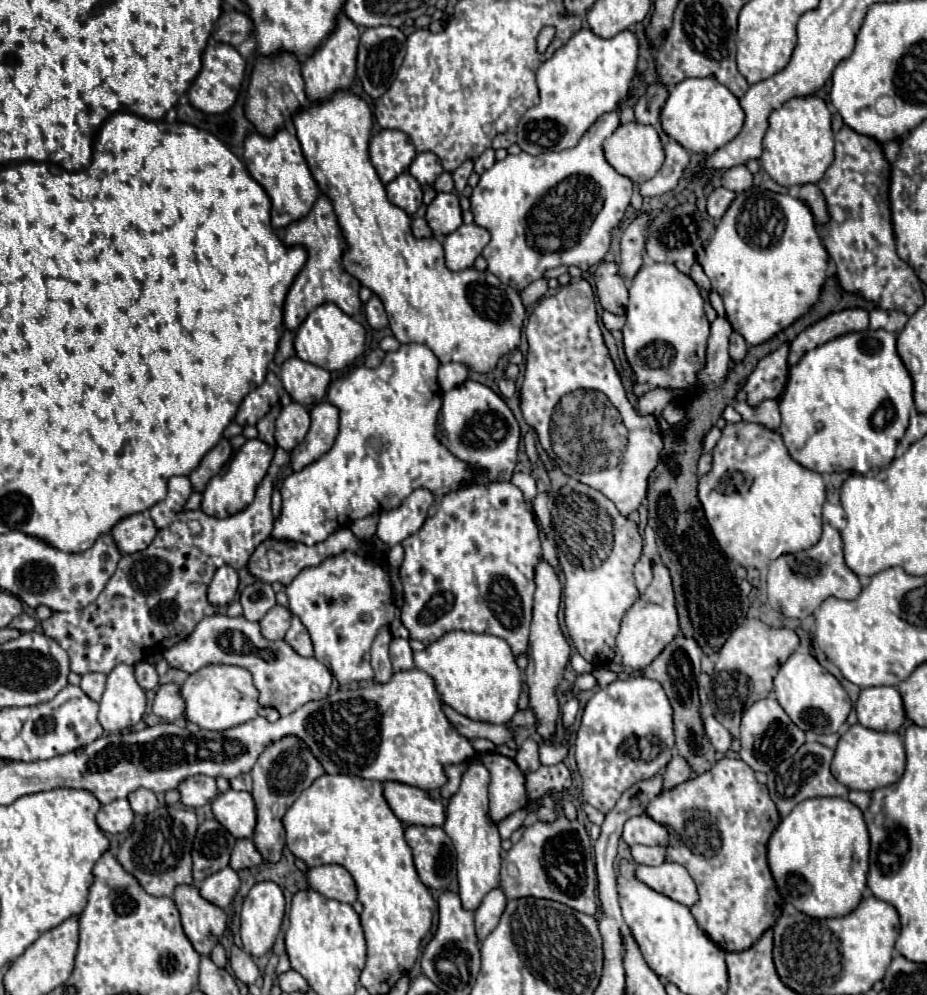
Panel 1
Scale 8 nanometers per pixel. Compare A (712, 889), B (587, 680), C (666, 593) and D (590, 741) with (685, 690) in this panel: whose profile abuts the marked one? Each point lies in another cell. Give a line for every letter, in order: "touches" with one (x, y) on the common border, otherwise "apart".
A: touches (709, 769)
B: apart
C: touches (661, 651)
D: touches (671, 708)

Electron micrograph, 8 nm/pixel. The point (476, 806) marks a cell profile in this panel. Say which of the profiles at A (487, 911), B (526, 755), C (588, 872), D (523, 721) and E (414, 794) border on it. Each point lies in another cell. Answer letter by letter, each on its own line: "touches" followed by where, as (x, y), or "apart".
A: touches (485, 896)
B: apart
C: touches (500, 869)
D: apart
E: touches (445, 814)

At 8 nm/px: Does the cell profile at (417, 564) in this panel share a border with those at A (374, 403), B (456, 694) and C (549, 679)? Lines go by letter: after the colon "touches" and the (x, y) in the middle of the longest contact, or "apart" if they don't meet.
A: touches (447, 493)
B: touches (476, 632)
C: touches (532, 606)

